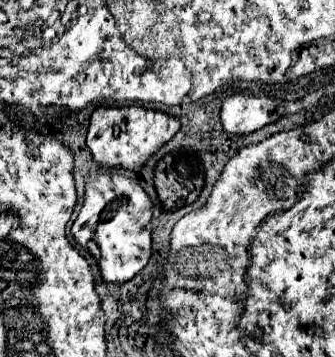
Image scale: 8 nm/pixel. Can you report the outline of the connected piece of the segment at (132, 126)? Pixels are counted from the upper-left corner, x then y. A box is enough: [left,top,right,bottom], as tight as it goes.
[87,105,181,173]

